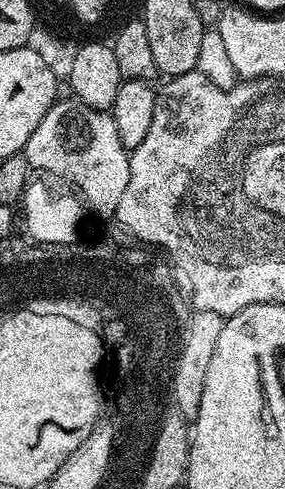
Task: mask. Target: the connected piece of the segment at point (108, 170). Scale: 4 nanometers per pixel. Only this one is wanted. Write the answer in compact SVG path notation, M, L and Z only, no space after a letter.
M76 101L54 103L53 108L43 117L43 121L39 121L39 129L31 133L31 141L27 141L23 154L34 172L44 173L49 177L52 177L51 175L65 177L67 182L74 183L76 186L74 188L79 193L97 193L97 204L92 210L105 214L105 217L116 212L119 197L123 197L123 189L127 189L130 152L123 145L123 141L119 141L119 129L115 129L115 121L109 111L96 111L95 108Z

